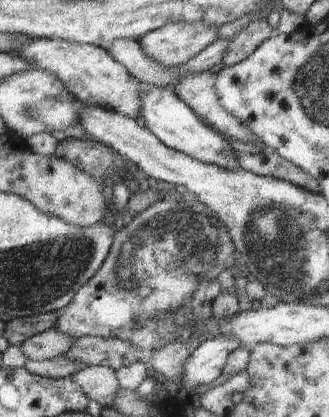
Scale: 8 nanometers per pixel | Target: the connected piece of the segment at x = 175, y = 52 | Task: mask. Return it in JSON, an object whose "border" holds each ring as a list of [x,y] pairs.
{"border":[[[204,21],[168,23],[159,29],[147,32],[138,42],[144,54],[157,60],[163,67],[177,67],[212,44],[218,38],[218,30],[218,27],[207,25]]]}

